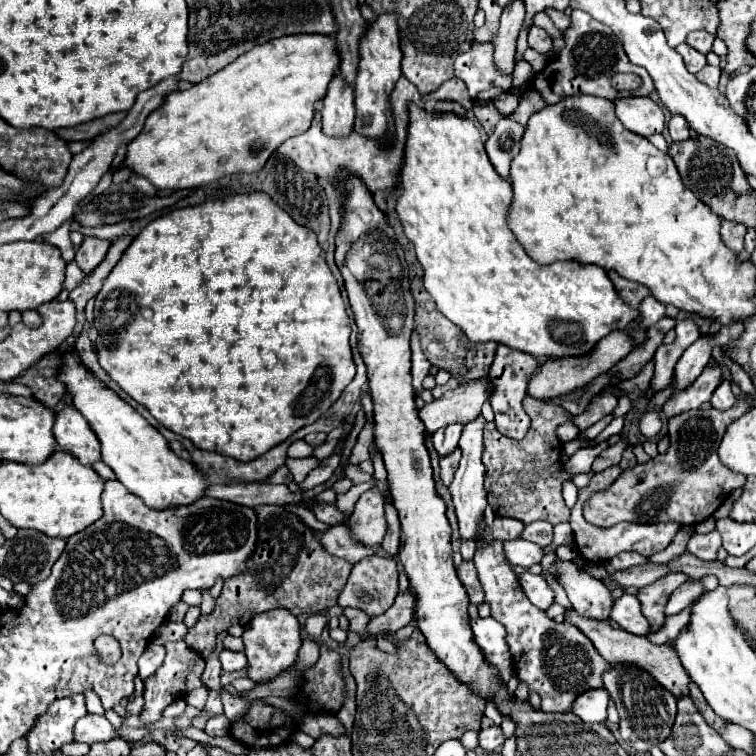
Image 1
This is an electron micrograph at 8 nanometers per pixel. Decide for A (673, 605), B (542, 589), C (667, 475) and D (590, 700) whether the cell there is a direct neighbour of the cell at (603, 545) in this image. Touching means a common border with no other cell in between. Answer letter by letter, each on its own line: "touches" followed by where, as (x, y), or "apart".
A: apart
B: apart
C: touches (619, 522)
D: apart

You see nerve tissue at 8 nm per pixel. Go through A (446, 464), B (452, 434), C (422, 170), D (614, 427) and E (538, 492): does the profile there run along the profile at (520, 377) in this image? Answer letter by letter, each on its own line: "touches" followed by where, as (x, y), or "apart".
A: apart
B: apart
C: touches (520, 351)
D: apart
E: touches (527, 430)

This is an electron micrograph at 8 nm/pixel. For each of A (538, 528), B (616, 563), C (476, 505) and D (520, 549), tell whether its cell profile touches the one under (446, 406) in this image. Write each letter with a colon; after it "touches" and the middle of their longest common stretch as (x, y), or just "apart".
A: apart
B: apart
C: touches (472, 421)
D: apart

